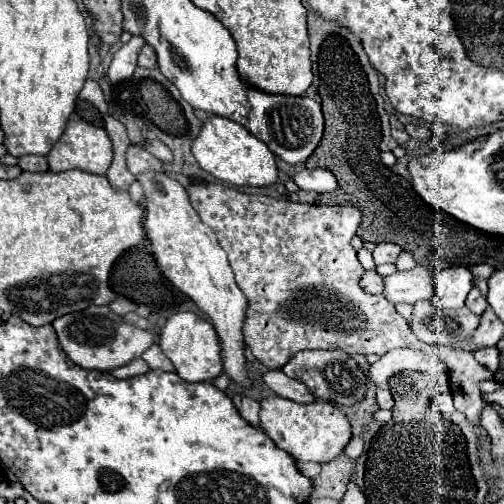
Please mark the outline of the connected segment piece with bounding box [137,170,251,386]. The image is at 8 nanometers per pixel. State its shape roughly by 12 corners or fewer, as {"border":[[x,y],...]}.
{"border":[[167,172],[137,174],[161,272],[211,318],[225,374],[251,386],[247,300]]}

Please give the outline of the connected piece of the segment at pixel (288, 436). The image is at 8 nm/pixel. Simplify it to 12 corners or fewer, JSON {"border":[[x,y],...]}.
{"border":[[261,400],[261,428],[299,462],[329,462],[351,440],[331,402]]}

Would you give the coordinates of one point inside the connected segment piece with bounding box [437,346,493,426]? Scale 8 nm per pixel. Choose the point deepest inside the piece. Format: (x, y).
(465, 373)

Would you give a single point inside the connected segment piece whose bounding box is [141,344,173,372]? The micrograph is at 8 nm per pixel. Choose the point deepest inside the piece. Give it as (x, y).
(154, 357)

